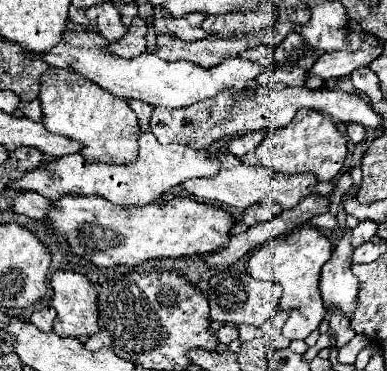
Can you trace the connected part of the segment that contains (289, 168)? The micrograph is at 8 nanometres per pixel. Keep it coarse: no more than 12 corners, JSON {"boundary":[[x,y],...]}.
{"boundary":[[314,109],[274,129],[246,165],[332,181],[346,137]]}

